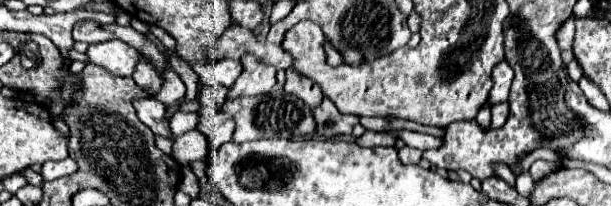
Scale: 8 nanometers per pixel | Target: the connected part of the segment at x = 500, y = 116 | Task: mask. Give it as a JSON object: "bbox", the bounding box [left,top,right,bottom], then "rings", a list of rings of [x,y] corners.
{"bbox":[491,104,509,128],"rings":[[[497,104],[491,108],[491,128],[501,128],[505,124],[505,118],[509,114],[509,104]]]}

